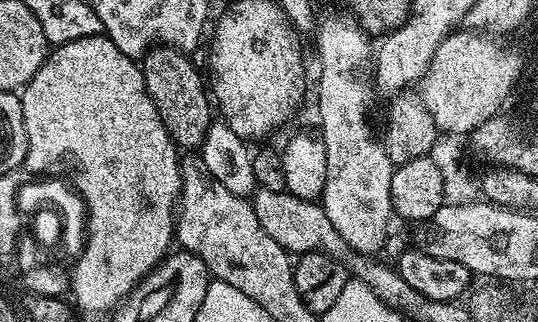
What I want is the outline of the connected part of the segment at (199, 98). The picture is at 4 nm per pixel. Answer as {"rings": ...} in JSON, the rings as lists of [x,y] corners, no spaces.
{"rings":[[[153,45],[142,56],[146,93],[150,93],[150,101],[154,101],[162,125],[166,125],[170,137],[180,149],[199,148],[208,127],[214,122],[214,107],[205,76],[202,71],[200,76],[199,69],[188,59],[191,58],[185,52],[167,45]]]}

